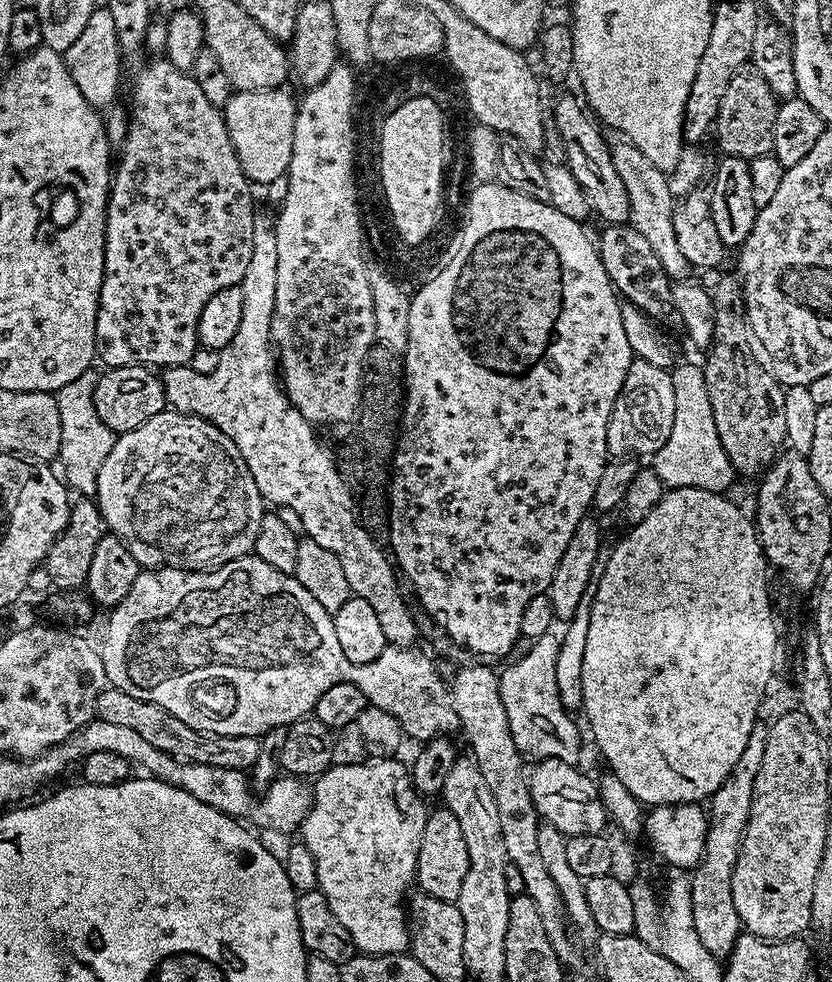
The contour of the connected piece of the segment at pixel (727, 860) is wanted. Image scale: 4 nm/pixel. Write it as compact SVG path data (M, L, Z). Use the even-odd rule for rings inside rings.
M757 718L750 730L750 738L746 738L746 750L742 750L738 762L734 762L734 770L730 770L722 786L711 796L704 859L696 865L690 876L694 926L697 927L698 937L701 938L704 946L712 955L719 958L727 957L742 931L740 915L738 910L734 910L732 875L740 853L740 839L744 836L744 827L750 814L754 778L758 778L758 769L762 766L762 758L766 755L769 727L767 719L764 721L764 718Z

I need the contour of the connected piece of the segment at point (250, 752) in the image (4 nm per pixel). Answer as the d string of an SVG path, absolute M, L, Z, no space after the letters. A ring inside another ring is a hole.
M140 699L140 730L145 740L154 744L156 748L172 755L180 761L190 761L209 764L214 767L236 768L248 770L251 764L257 762L260 756L261 741L250 735L222 735L212 736L199 729L186 726L178 718L174 718L166 710L154 703L144 702Z

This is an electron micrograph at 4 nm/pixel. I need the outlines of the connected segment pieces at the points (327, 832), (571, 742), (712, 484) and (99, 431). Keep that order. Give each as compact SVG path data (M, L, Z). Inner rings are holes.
M372 760L369 764L340 764L340 762L336 762L316 776L314 783L316 786L314 785L311 789L311 804L298 832L304 835L301 836L302 843L309 848L310 854L313 855L314 866L317 867L316 883L320 892L326 898L326 902L330 902L330 910L334 910L338 922L342 922L342 926L346 926L350 938L356 943L356 947L361 953L374 956L389 956L391 952L403 953L410 944L410 925L406 919L406 895L404 896L404 891L411 884L413 886L417 879L416 867L419 862L419 848L422 846L423 834L430 813L429 806L424 805L425 797L416 791L416 787L412 783L409 765L407 763L405 765L399 764L396 760Z
M555 631L531 641L527 645L528 653L499 673L500 693L514 746L518 746L522 757L533 756L536 762L565 760L568 764L576 764L580 756L580 728L572 721L575 720L573 713L562 706L558 694L559 645L560 636Z
M679 363L672 371L675 390L675 418L666 445L652 458L652 467L665 487L691 488L699 491L723 493L736 475L729 455L722 446L710 407L708 387L703 367L699 364Z
M89 370L78 374L78 378L74 378L74 382L66 382L66 386L62 386L59 392L55 393L56 404L60 410L60 455L58 463L64 467L62 476L73 489L76 487L80 494L88 498L95 497L98 486L98 470L102 470L102 462L106 462L110 450L114 450L114 442L117 438L117 433L112 432L110 426L106 426L106 422L102 422L102 418L98 418L98 412L94 410L93 390L96 388L98 379L97 373L94 373L95 371Z

